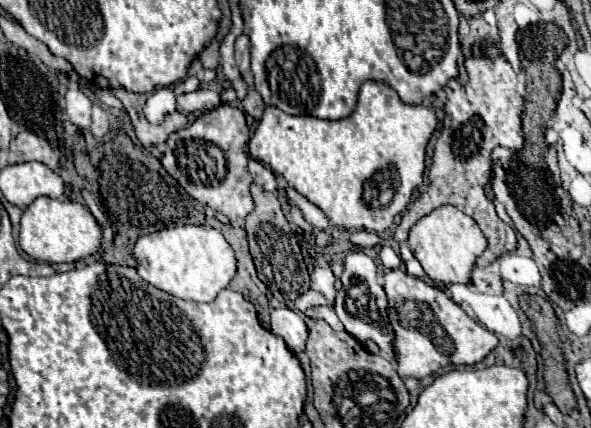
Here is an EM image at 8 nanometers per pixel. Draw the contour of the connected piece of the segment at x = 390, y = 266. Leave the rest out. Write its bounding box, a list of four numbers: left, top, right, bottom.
[378,246,400,270]

